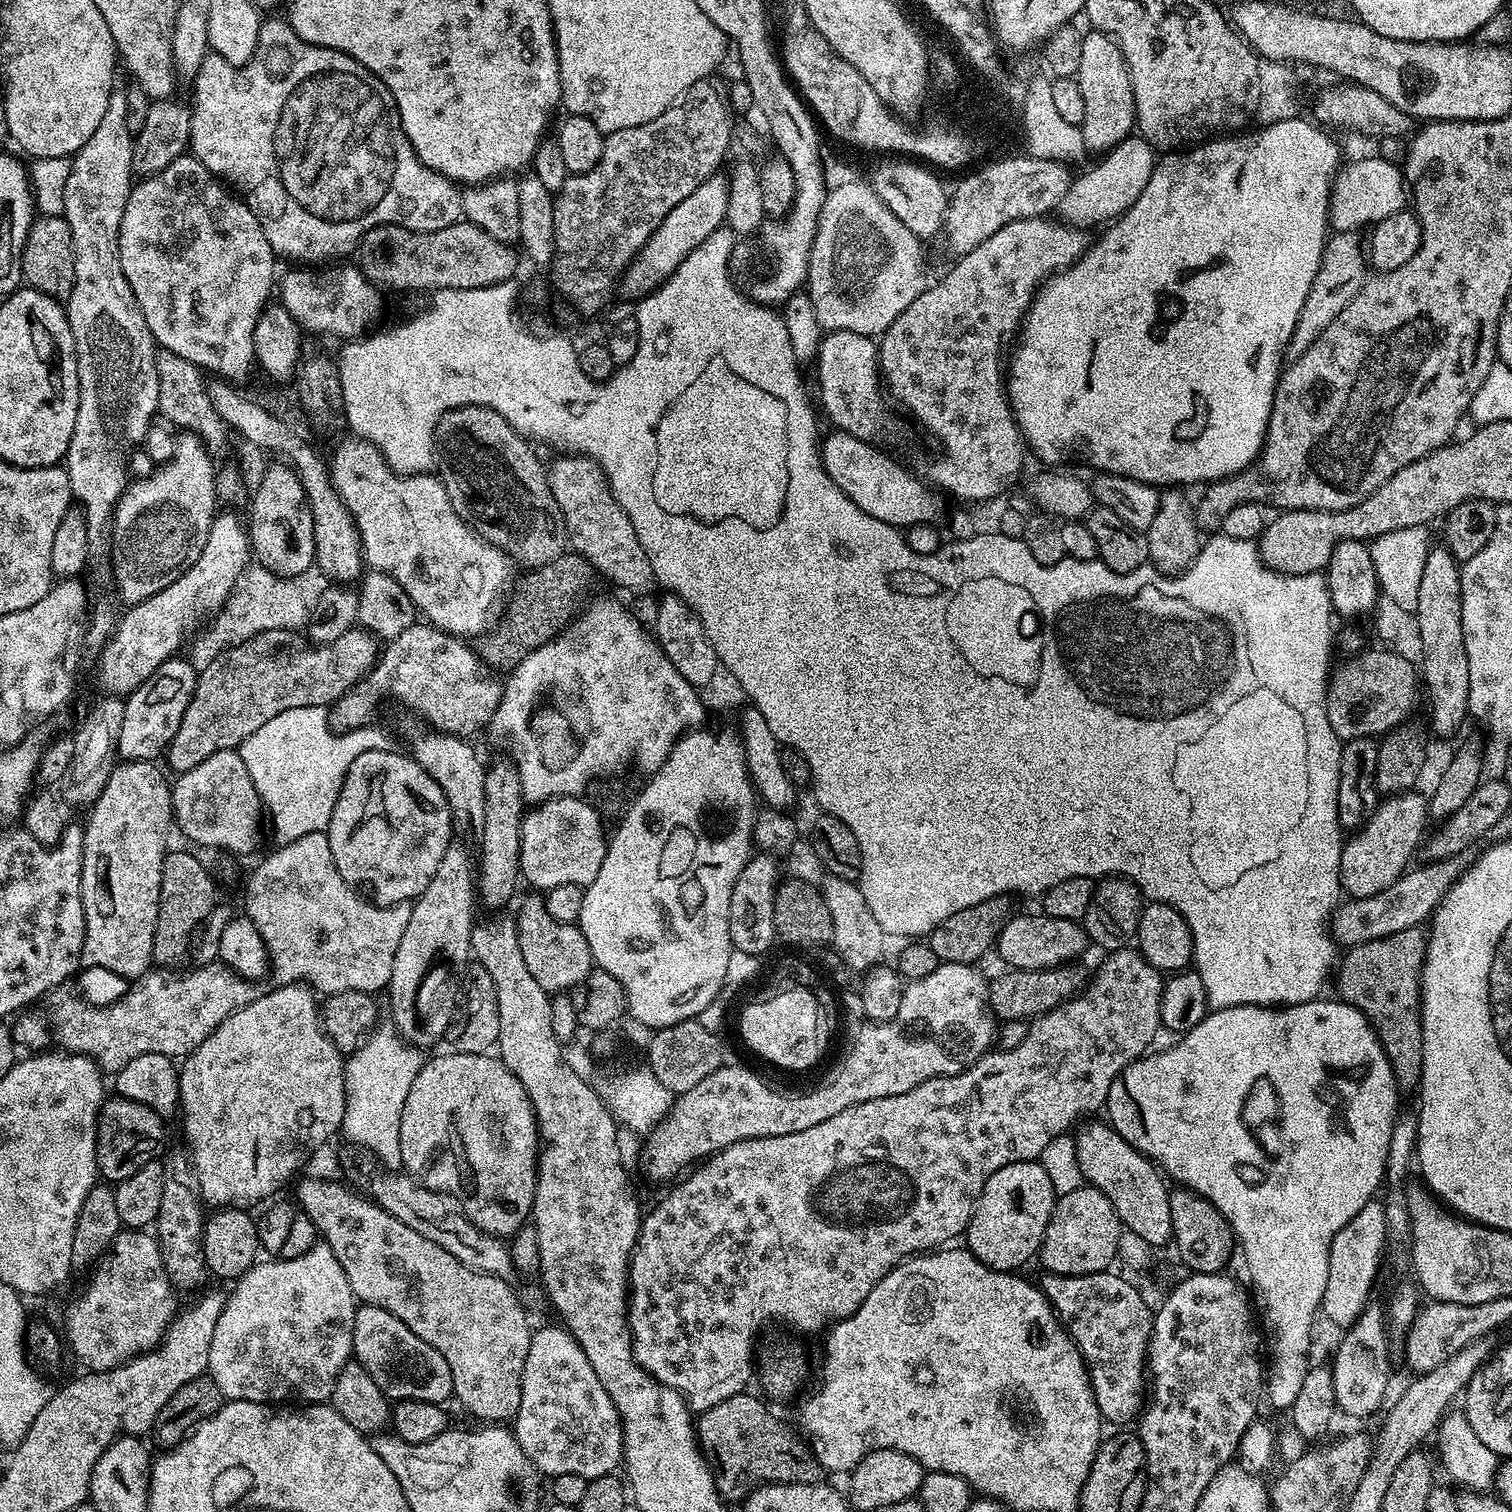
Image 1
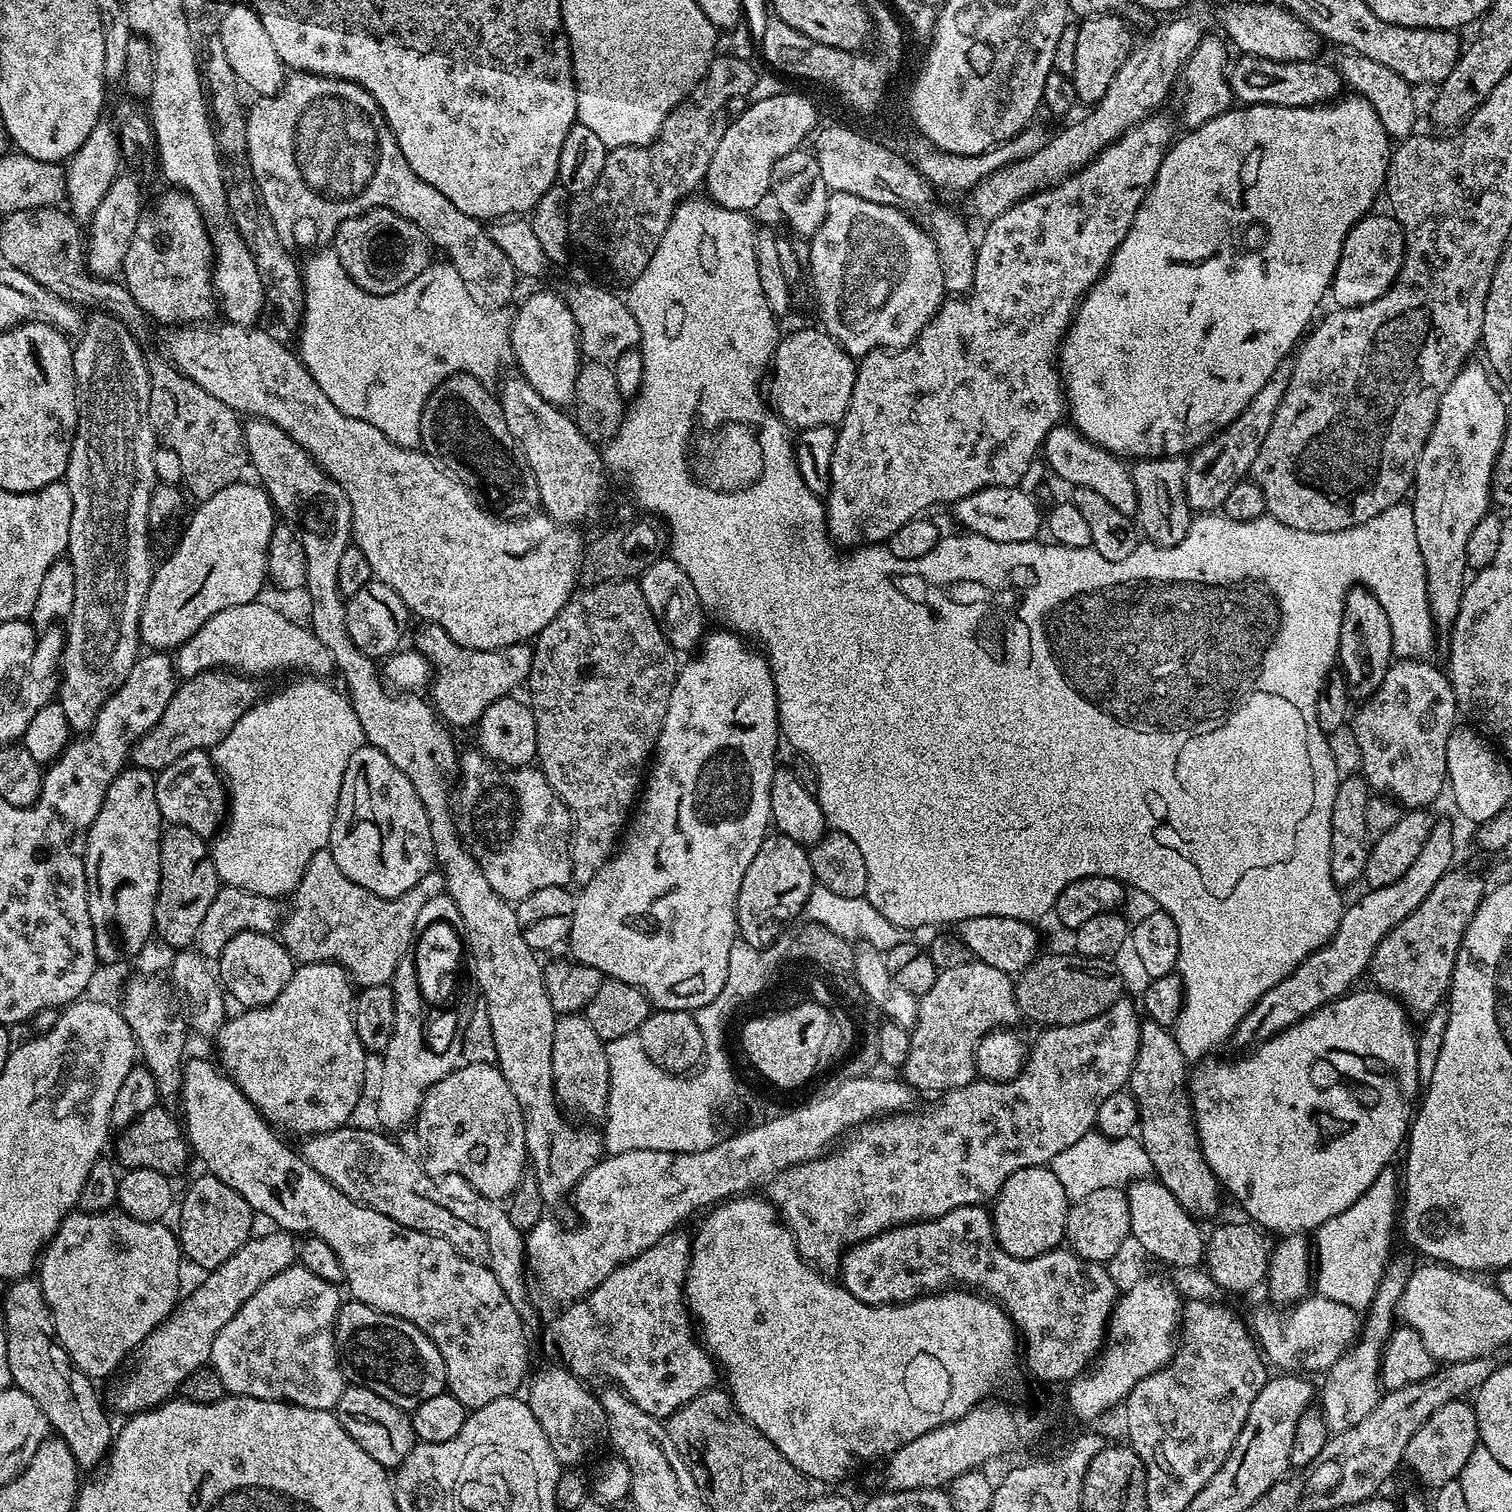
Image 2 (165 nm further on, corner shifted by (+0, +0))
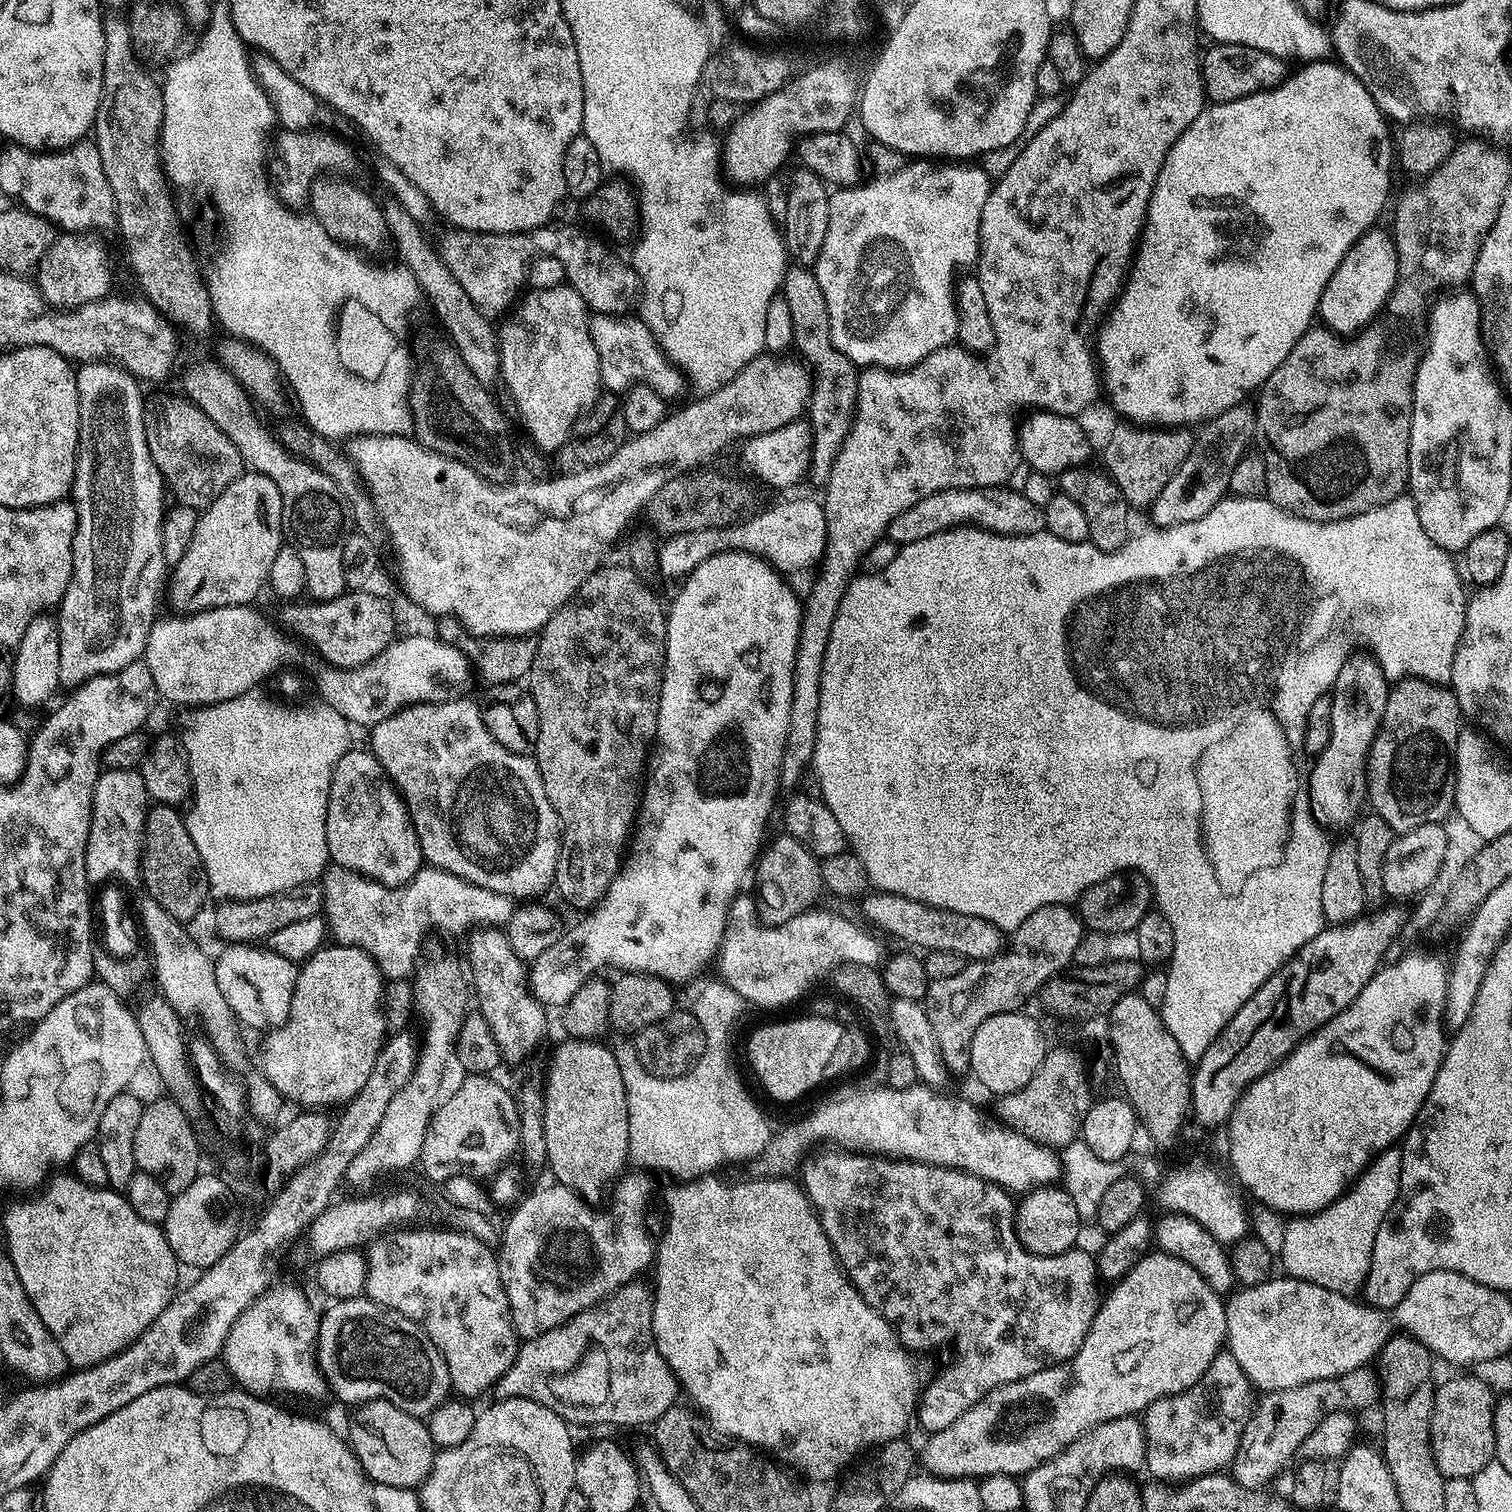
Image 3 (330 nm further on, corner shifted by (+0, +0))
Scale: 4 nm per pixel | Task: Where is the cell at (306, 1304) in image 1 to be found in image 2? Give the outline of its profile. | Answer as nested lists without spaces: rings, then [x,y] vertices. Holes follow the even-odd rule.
[[[299,1266],[274,1274],[266,1286],[254,1290],[254,1294],[246,1298],[242,1310],[238,1310],[214,1338],[210,1364],[222,1378],[225,1393],[259,1400],[283,1400],[286,1404],[314,1410],[335,1409],[346,1387],[346,1372],[336,1347],[336,1315],[342,1303],[340,1290],[337,1285]]]

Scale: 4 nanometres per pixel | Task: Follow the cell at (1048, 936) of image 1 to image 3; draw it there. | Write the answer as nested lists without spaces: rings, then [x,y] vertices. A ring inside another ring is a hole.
[[[879,890],[869,891],[859,901],[859,904],[861,910],[864,911],[865,918],[869,920],[867,923],[877,933],[883,934],[885,937],[887,937],[886,935],[893,936],[894,939],[901,940],[904,946],[911,946],[913,949],[920,948],[916,950],[924,952],[950,950],[954,954],[963,956],[968,962],[988,960],[992,956],[1001,955],[1002,933],[990,922],[986,922],[986,918],[978,918],[974,914],[958,914],[958,910],[930,906],[926,902],[918,902],[914,898],[902,898],[898,894]]]

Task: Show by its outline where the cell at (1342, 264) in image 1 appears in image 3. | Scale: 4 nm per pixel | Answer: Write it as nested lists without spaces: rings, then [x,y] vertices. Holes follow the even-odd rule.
[[[1248,406],[1231,408],[1207,421],[1195,433],[1190,454],[1186,454],[1186,462],[1182,462],[1170,482],[1162,486],[1162,494],[1154,498],[1150,506],[1153,525],[1156,528],[1173,528],[1210,514],[1216,503],[1225,499],[1230,473],[1238,458],[1249,451],[1255,431],[1256,418],[1253,409]]]

